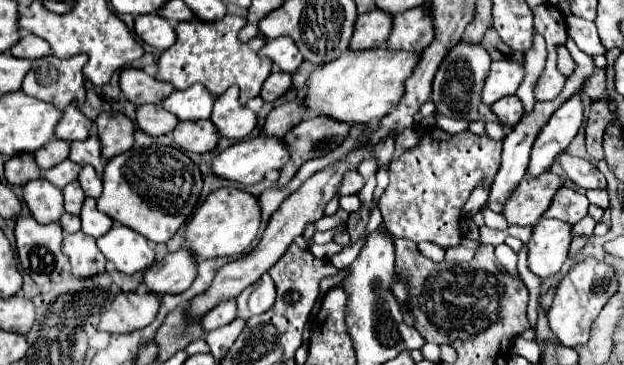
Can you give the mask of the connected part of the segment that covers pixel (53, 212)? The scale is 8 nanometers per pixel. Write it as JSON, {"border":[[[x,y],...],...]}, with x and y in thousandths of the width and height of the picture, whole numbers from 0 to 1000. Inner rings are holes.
{"border":[[[72,488],[53,493],[37,510],[37,548],[50,575],[50,592],[63,614],[82,614],[98,597],[101,575],[101,526],[75,499]]]}

